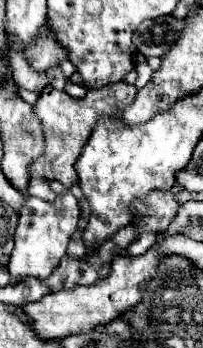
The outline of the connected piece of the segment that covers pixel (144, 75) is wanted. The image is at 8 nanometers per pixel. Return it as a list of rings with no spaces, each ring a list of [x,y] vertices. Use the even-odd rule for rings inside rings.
[[[137,64],[135,70],[137,70],[137,74],[139,74],[139,78],[137,78],[137,82],[135,82],[135,88],[143,88],[143,86],[149,82],[153,70],[151,70],[147,64]]]

